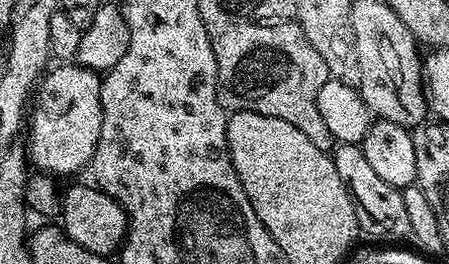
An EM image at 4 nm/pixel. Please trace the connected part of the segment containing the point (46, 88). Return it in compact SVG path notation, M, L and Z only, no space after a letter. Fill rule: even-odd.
M64 62L45 71L34 98L27 129L26 151L37 173L63 178L89 167L102 130L101 77L75 62Z

